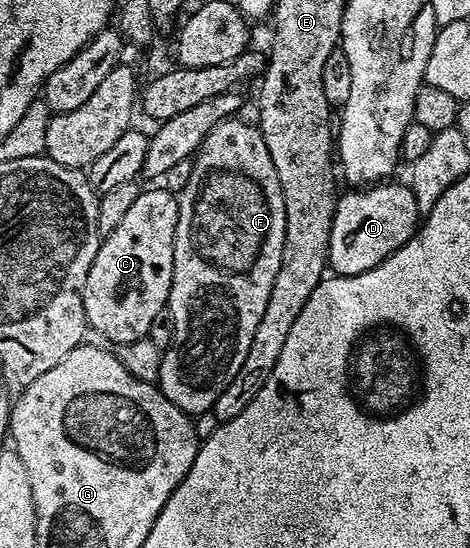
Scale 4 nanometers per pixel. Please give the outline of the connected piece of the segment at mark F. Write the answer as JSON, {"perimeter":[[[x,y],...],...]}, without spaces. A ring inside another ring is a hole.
{"perimeter":[[[239,120],[223,121],[204,139],[203,148],[193,158],[189,183],[185,183],[182,193],[178,194],[179,218],[173,247],[173,271],[179,271],[179,293],[175,293],[175,297],[183,297],[183,289],[197,289],[197,291],[189,297],[187,309],[175,309],[171,312],[179,313],[179,330],[173,331],[171,346],[162,350],[157,384],[160,391],[169,399],[169,403],[173,403],[182,413],[188,415],[214,410],[215,400],[221,395],[221,391],[225,391],[225,387],[233,383],[237,371],[241,371],[241,363],[249,351],[249,343],[253,343],[253,331],[257,331],[257,323],[261,323],[261,315],[265,315],[265,303],[269,303],[269,295],[273,291],[273,279],[277,279],[277,271],[281,271],[283,262],[287,216],[285,215],[285,199],[281,191],[281,179],[277,179],[277,167],[273,167],[273,159],[269,159],[269,147],[265,147],[263,134],[254,124],[246,125],[245,122]]]}

